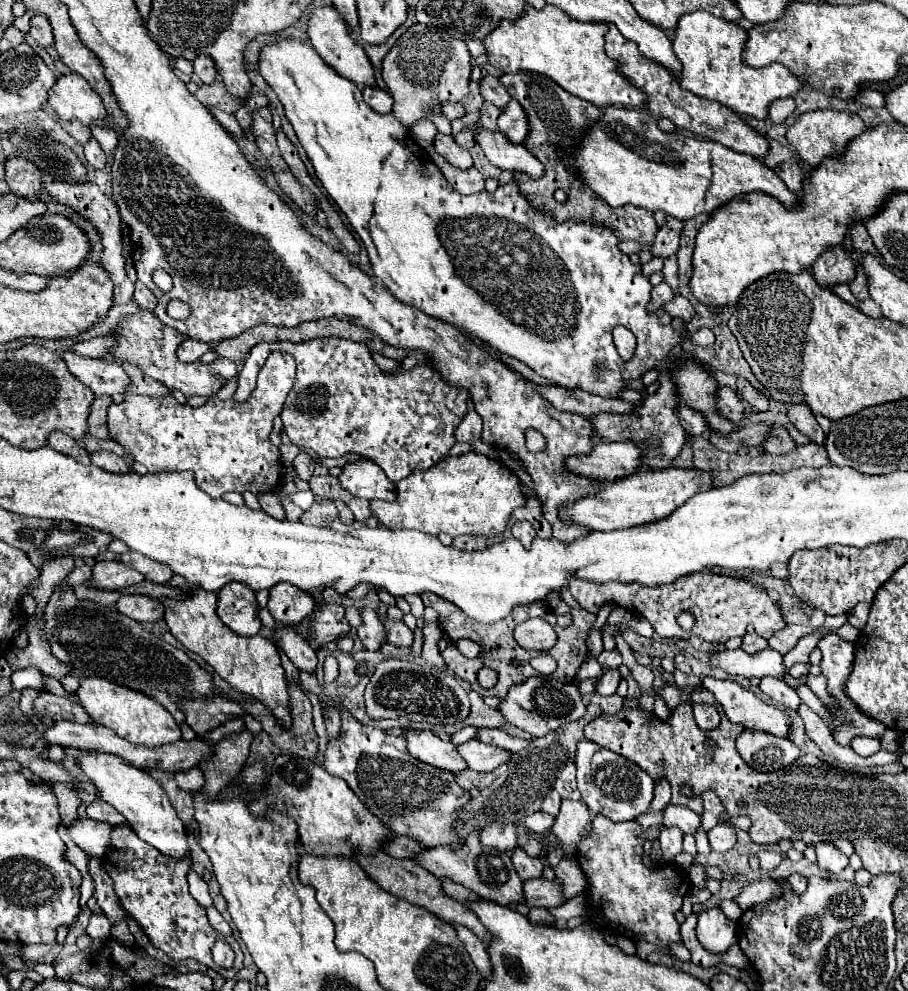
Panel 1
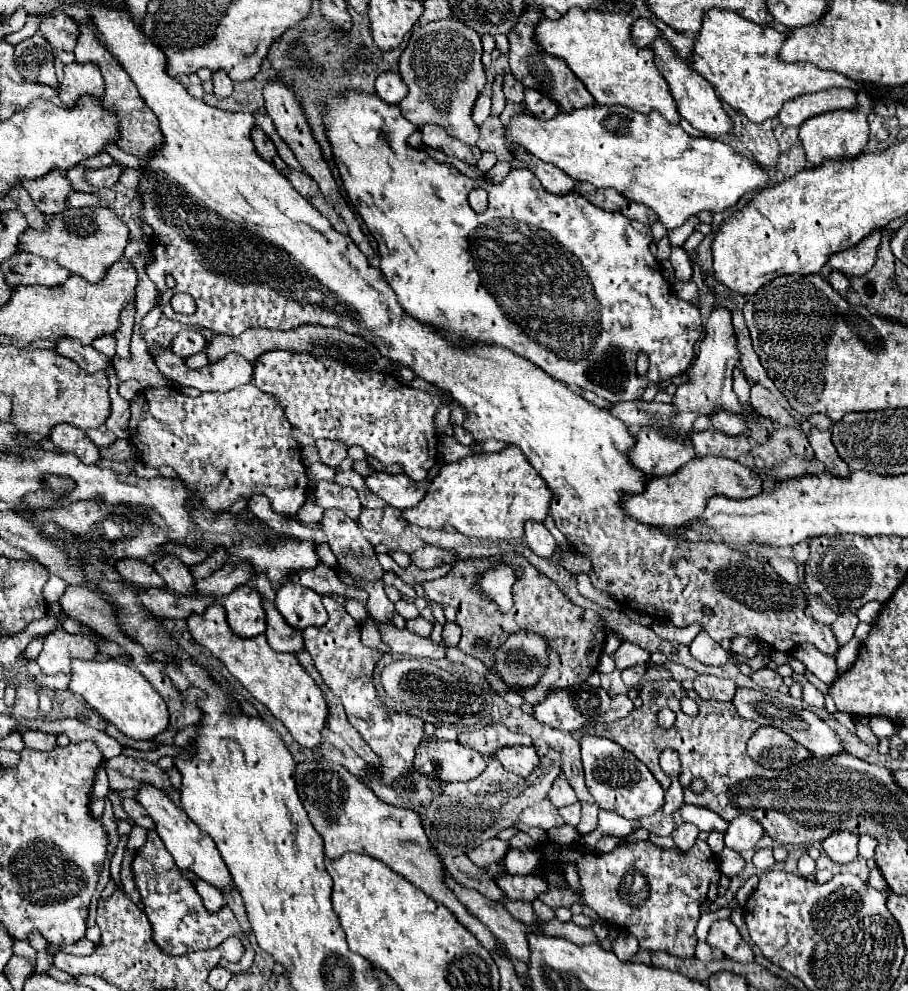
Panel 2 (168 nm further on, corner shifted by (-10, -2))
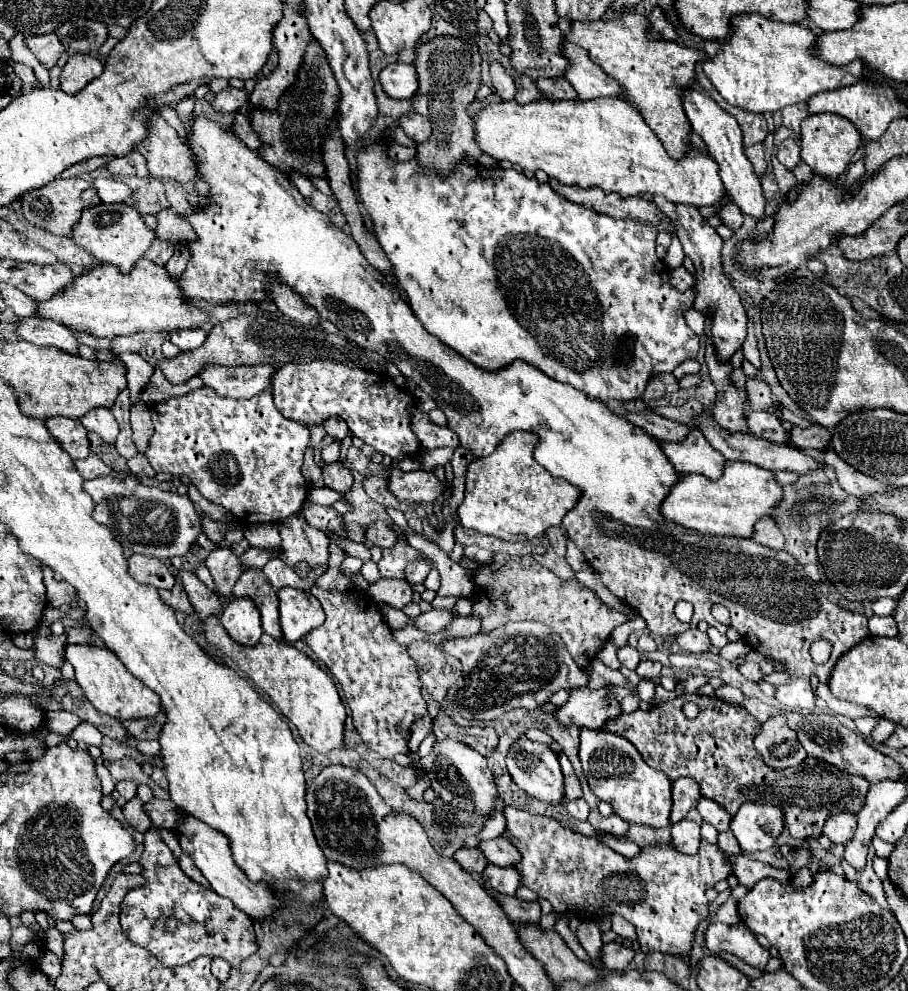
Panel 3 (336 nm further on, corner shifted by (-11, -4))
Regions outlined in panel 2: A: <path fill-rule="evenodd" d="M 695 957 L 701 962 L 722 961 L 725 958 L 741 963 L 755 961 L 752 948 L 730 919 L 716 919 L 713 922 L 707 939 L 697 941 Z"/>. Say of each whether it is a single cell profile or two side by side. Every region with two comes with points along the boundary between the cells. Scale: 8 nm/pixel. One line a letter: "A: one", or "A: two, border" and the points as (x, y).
A: two, border (705, 942), (713, 947), (717, 947), (725, 957)

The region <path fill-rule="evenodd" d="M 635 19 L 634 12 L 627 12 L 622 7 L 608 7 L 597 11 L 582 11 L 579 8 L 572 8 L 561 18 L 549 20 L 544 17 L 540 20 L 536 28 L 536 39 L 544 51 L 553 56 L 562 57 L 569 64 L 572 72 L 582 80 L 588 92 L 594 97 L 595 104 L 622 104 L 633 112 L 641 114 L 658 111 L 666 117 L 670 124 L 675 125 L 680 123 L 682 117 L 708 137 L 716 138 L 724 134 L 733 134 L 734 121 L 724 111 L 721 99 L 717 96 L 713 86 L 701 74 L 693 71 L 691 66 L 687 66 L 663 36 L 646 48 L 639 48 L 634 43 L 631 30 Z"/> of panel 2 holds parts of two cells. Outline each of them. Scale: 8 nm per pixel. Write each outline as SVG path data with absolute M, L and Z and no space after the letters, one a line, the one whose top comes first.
M622 7L604 8L597 11L582 11L572 8L561 18L545 18L540 20L536 28L536 39L544 51L553 56L562 57L569 64L572 72L582 80L588 92L594 97L595 104L609 105L622 104L633 112L648 114L650 111L658 111L670 124L680 123L680 113L675 107L674 98L670 95L668 83L660 75L655 63L655 53L651 45L639 48L632 40L631 30L636 19L634 12L627 12Z
M663 36L656 39L651 48L654 49L655 63L660 75L668 83L670 95L674 98L675 107L680 113L680 117L690 122L694 128L702 131L708 137L716 138L724 134L733 134L734 121L724 111L721 99L717 96L710 82L706 81L698 72L693 71L691 66L687 66Z

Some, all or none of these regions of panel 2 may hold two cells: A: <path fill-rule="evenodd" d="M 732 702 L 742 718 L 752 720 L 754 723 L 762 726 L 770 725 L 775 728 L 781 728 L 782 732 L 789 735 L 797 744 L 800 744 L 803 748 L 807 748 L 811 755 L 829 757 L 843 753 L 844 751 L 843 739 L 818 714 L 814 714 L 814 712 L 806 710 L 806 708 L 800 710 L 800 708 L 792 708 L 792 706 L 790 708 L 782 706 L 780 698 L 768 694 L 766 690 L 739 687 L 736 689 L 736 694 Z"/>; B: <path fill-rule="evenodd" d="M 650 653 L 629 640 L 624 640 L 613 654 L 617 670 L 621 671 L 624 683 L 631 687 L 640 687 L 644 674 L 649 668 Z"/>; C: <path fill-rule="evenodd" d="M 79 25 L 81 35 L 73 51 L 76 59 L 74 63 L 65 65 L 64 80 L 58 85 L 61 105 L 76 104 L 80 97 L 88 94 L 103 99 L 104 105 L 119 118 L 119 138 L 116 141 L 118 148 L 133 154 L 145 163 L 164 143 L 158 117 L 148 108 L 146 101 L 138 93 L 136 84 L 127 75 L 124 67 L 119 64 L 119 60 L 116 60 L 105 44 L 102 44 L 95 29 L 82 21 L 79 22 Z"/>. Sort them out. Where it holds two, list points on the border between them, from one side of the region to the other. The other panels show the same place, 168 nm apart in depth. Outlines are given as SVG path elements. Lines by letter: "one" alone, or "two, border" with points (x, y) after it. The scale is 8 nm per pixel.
A: one
B: two, border (649, 663), (638, 663), (621, 671)
C: two, border (75, 61), (91, 61), (99, 68), (104, 81), (103, 98)

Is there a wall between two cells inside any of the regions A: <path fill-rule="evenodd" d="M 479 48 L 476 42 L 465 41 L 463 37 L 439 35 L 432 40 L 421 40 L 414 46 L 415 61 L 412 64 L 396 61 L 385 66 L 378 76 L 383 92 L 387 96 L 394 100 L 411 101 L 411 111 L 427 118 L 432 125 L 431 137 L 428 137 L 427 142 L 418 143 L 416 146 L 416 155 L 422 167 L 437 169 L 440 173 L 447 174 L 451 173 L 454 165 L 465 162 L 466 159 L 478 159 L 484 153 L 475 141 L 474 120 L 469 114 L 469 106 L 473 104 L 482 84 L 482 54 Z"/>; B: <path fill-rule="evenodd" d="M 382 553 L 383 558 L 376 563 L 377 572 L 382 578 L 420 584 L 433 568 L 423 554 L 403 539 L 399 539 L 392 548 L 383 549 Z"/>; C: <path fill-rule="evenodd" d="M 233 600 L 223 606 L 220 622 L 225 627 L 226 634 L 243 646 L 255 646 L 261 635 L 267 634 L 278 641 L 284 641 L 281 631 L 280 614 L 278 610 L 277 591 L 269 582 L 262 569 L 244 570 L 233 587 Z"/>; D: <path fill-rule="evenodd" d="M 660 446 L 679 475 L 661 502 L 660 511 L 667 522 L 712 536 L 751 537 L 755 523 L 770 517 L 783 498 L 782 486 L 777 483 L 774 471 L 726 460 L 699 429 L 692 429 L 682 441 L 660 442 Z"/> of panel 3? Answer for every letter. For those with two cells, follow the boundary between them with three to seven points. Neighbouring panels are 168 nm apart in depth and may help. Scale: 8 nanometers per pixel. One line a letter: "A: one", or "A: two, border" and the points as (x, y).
A: two, border (412, 64), (416, 73), (417, 88), (410, 100)
B: two, border (424, 558), (414, 559), (405, 566), (403, 575), (406, 580)
C: two, border (234, 597), (247, 596), (254, 603), (260, 614), (263, 632)
D: two, border (726, 460), (722, 465), (721, 474), (712, 479), (695, 472), (681, 473), (679, 475)

